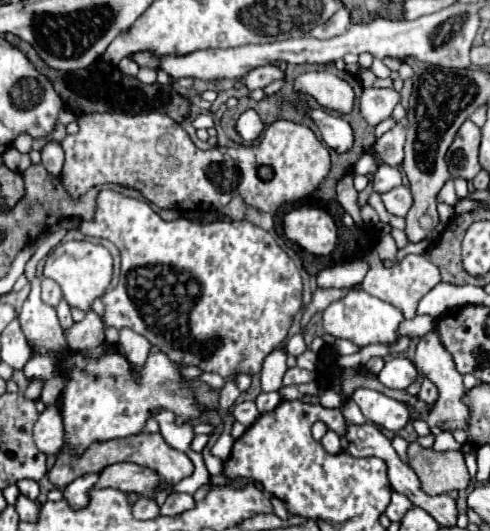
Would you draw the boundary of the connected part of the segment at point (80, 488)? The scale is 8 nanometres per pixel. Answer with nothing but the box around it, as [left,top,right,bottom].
[64,475,98,507]

